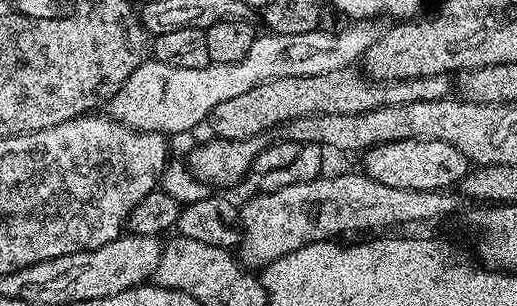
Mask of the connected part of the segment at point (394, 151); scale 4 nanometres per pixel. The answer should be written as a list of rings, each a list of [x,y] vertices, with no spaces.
[[[442,140],[387,142],[363,151],[362,158],[364,158],[363,173],[378,180],[378,184],[407,190],[446,190],[463,183],[470,169],[468,158],[462,156],[462,152],[454,148],[454,144],[446,144]]]

